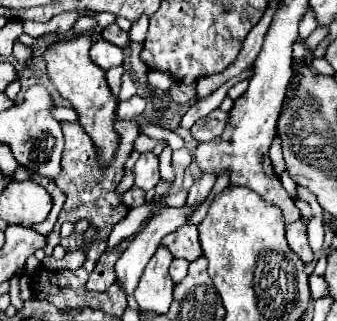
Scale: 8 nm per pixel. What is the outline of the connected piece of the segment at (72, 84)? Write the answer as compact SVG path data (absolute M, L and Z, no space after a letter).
M88 33L76 37L76 39L64 39L54 45L50 45L44 53L44 63L50 81L56 85L60 95L72 103L72 107L80 115L80 125L84 131L92 137L98 155L100 155L100 165L108 165L114 157L114 151L118 149L118 133L114 131L114 121L116 121L116 109L118 101L108 89L106 83L106 71L100 69L96 63L92 63L88 51L92 47L92 37Z

